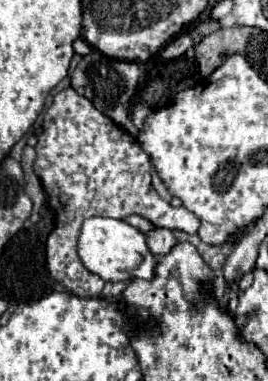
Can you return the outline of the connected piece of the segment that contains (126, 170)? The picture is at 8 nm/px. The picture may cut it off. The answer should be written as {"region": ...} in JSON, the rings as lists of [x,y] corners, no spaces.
{"region":[[[73,87],[53,97],[53,105],[43,117],[43,131],[35,151],[35,173],[57,217],[57,225],[47,239],[47,269],[53,279],[79,297],[99,297],[105,285],[101,277],[83,267],[77,255],[77,237],[85,219],[95,215],[123,219],[135,213],[157,227],[179,229],[189,235],[195,235],[201,225],[195,213],[185,207],[173,207],[157,195],[151,185],[151,161],[139,141],[99,113]]]}

